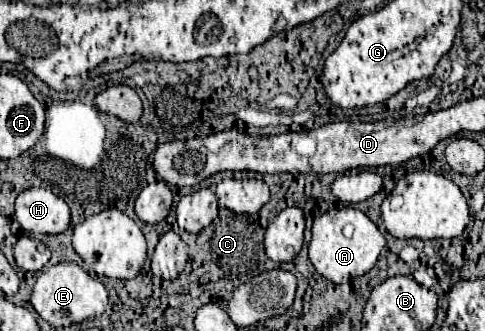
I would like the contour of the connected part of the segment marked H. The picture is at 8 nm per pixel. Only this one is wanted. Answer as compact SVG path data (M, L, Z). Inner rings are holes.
M28 188L16 198L16 220L32 234L58 234L70 226L68 204L46 188Z

